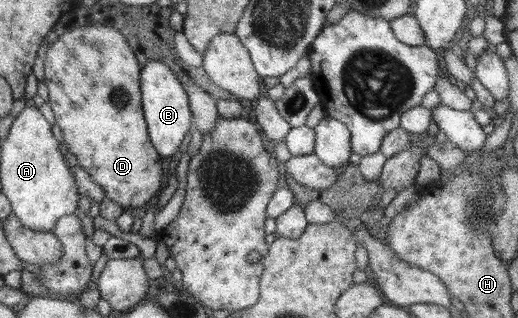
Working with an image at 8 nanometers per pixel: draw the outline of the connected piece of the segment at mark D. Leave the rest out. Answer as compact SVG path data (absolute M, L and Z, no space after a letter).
M85 25L85 27L75 27L68 33L58 37L57 41L49 44L47 48L47 56L45 57L45 85L49 90L49 105L52 107L54 118L61 128L63 133L63 141L66 143L66 147L69 153L73 153L77 158L77 166L80 166L83 170L89 174L97 185L103 188L105 197L115 201L127 209L137 209L137 207L143 207L145 203L156 200L160 191L163 189L163 165L162 155L157 153L152 141L148 134L148 127L146 119L144 118L144 111L142 108L142 93L140 90L140 65L138 59L135 58L132 49L129 47L126 38L113 27L107 27L105 25Z

